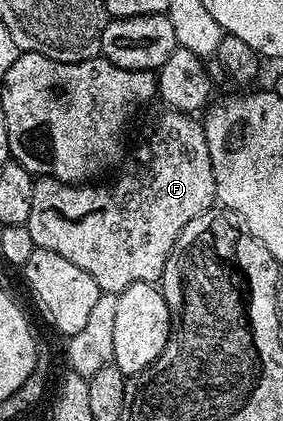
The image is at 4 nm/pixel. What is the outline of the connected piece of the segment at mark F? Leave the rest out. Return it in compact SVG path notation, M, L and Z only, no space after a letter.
M162 109L162 114L153 122L153 127L145 134L145 139L133 150L133 159L129 163L124 163L125 171L118 176L114 182L109 182L106 186L97 186L101 184L70 184L60 182L54 178L38 177L33 184L31 192L31 216L25 221L25 227L31 232L31 240L36 248L47 248L47 252L59 252L59 256L71 260L71 264L83 268L95 284L106 294L119 295L125 291L131 284L136 282L156 283L161 277L163 268L167 264L167 256L171 256L171 248L175 248L175 240L179 240L179 232L195 216L203 216L214 209L217 202L217 189L215 188L215 176L211 168L211 152L207 152L207 136L205 135L204 125L192 114L182 114L179 110Z

